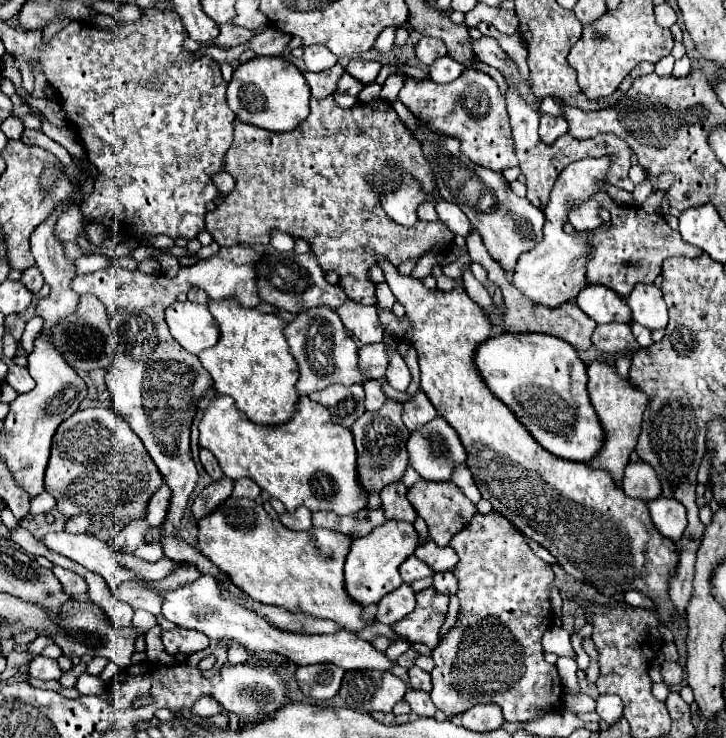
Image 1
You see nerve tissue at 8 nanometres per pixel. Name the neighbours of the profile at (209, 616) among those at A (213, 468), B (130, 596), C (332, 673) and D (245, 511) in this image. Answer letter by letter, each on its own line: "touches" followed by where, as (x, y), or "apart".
A: apart
B: touches (161, 602)
C: touches (323, 663)
D: touches (347, 630)

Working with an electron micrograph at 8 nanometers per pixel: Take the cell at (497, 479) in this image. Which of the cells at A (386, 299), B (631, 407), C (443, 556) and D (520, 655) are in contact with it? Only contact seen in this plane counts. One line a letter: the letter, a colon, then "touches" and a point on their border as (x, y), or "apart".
A: touches (390, 289)
B: touches (605, 470)
C: apart
D: touches (508, 519)

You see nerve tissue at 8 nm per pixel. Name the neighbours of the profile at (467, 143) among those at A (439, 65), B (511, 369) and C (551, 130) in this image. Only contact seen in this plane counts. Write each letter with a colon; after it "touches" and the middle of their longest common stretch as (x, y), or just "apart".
A: touches (446, 82)
B: apart
C: apart

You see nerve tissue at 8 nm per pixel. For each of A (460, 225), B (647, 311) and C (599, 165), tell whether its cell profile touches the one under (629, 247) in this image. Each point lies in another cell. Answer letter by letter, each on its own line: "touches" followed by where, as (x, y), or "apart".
A: apart
B: touches (636, 284)
C: touches (588, 257)

